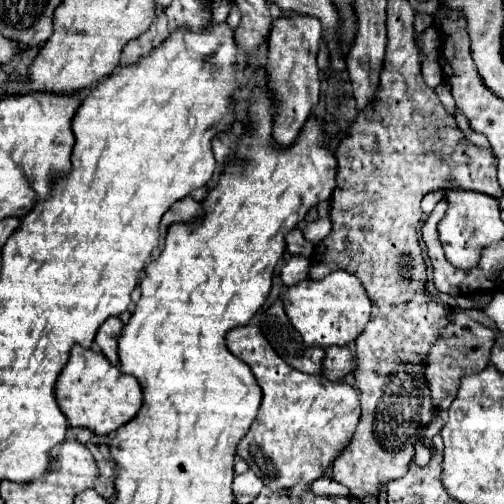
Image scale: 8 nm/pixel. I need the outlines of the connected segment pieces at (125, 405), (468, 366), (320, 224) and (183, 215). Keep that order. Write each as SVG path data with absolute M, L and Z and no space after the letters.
M76 344L56 382L56 400L72 426L90 428L94 434L106 436L136 416L142 404L142 392L140 382L134 376L122 374L118 366L108 364L108 358L102 352Z
M456 310L450 324L442 330L440 340L428 352L428 368L426 380L432 390L432 400L438 410L448 410L452 400L456 398L462 376L482 372L490 364L490 350L494 344L494 332L484 324L472 320L462 310Z
M318 218L304 228L304 236L306 236L306 240L318 244L320 240L324 240L324 236L328 236L332 232L330 228L332 228L332 224L328 218Z
M186 196L184 200L178 200L164 216L162 216L162 222L160 222L160 232L164 234L166 228L172 224L172 222L188 222L188 220L194 220L198 216L198 200L194 200L192 196Z

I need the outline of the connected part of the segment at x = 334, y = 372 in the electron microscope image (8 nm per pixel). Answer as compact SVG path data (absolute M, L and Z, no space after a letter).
M332 346L326 350L322 360L322 376L326 376L328 380L342 380L352 370L354 362L346 346Z

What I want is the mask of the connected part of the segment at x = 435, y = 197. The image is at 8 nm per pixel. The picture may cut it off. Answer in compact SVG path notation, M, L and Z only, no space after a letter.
M430 192L430 194L426 194L424 200L422 200L422 210L424 210L426 214L430 214L430 212L434 210L436 202L442 200L442 198L444 198L444 192Z

